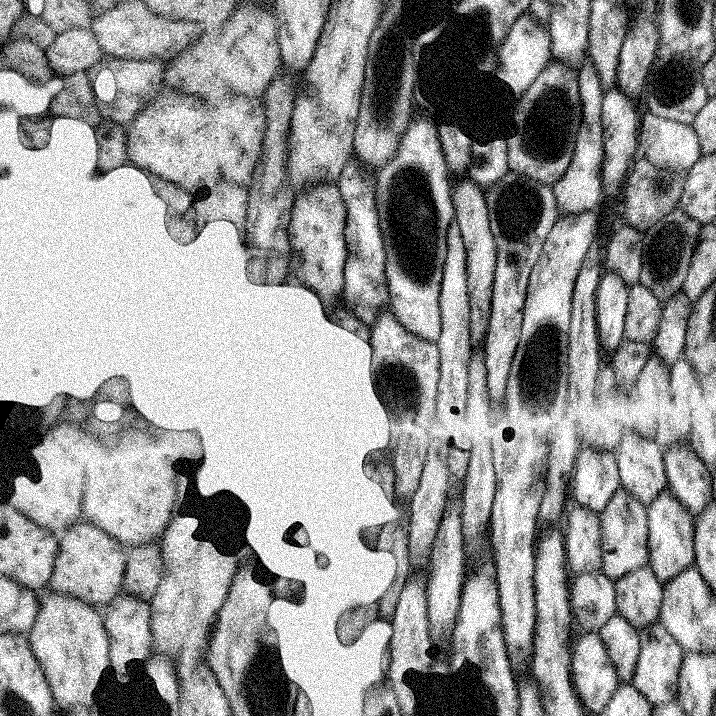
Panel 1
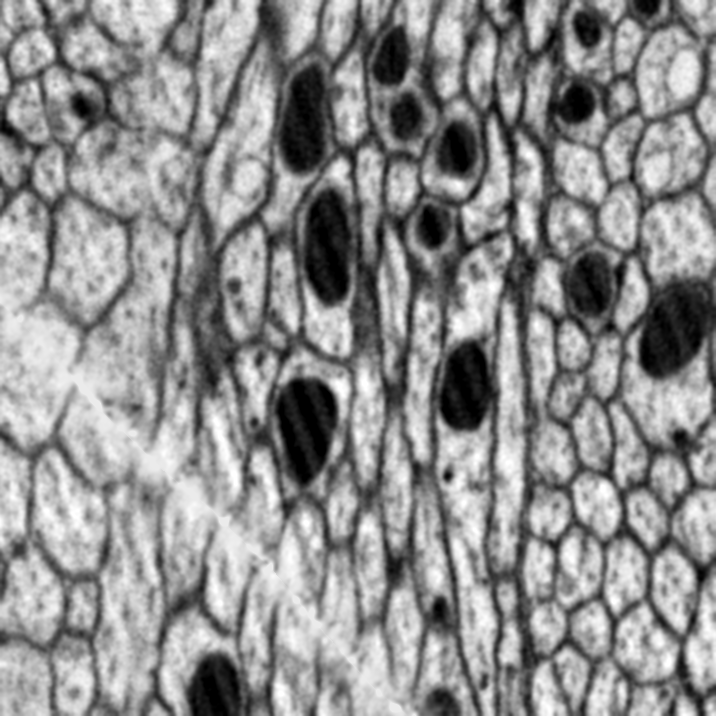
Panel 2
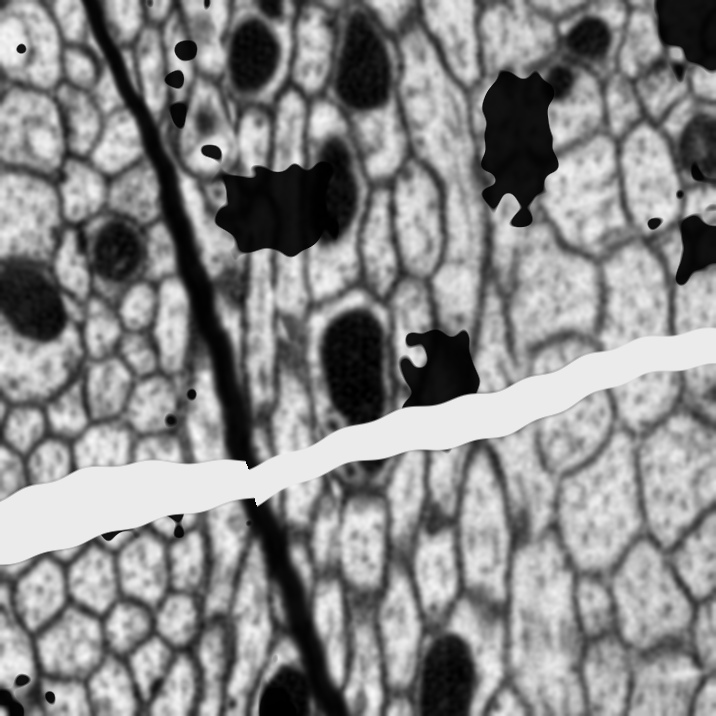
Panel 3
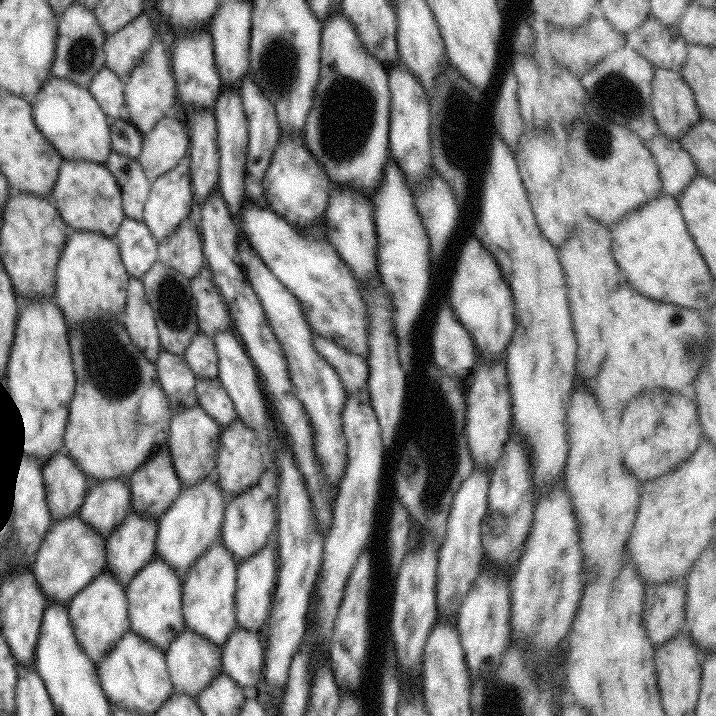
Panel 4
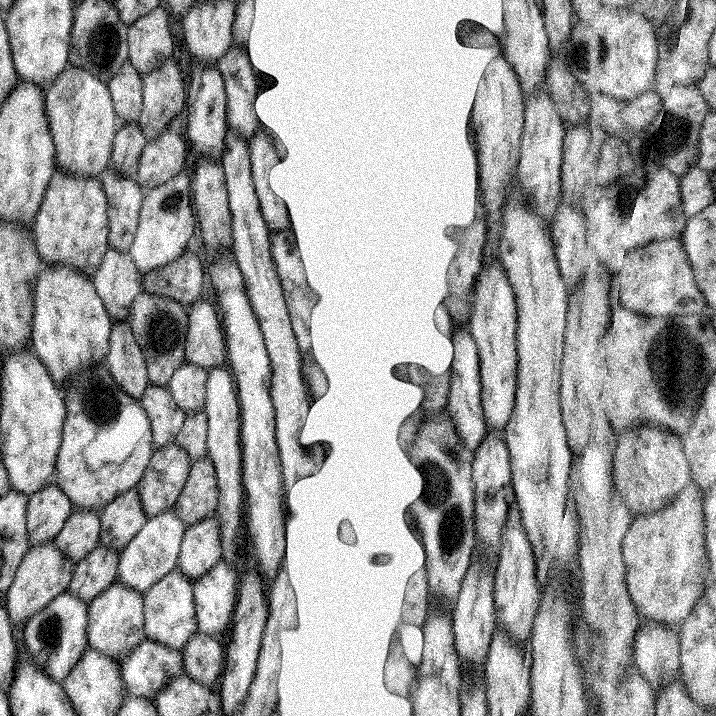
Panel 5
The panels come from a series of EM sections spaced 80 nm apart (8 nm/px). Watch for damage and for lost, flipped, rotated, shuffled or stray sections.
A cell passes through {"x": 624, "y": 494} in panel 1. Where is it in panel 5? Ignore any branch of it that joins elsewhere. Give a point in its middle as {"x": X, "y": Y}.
{"x": 170, "y": 621}

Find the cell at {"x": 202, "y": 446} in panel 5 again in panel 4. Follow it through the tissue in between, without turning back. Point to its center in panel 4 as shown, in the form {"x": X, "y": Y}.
{"x": 212, "y": 397}

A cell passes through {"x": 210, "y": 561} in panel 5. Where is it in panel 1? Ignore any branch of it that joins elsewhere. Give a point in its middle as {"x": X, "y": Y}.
{"x": 597, "y": 477}

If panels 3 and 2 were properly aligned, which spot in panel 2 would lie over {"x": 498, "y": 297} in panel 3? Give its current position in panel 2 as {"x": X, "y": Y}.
{"x": 169, "y": 375}

